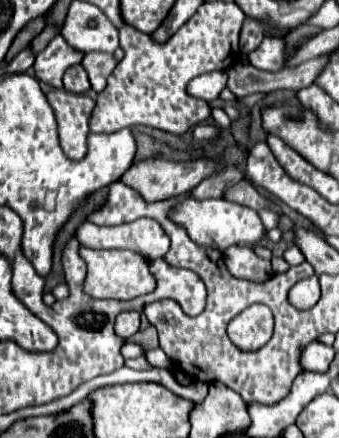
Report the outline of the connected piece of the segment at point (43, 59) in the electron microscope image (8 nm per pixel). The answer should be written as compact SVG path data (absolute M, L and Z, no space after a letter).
M54 36L50 44L36 56L36 78L52 88L62 88L62 76L66 68L80 64L82 52L70 48L62 36Z

